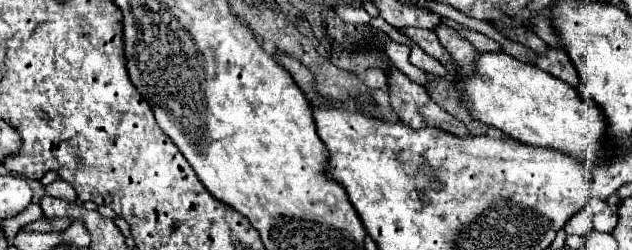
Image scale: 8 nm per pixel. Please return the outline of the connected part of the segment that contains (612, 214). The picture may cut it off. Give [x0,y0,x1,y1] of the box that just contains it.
[594,209,616,233]

